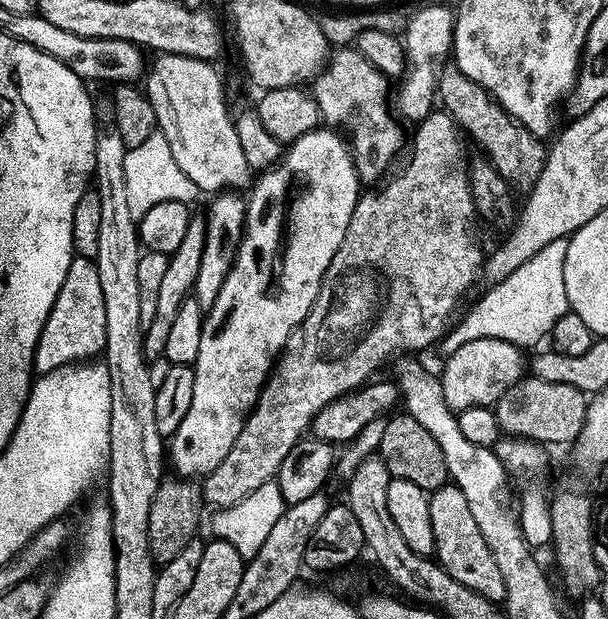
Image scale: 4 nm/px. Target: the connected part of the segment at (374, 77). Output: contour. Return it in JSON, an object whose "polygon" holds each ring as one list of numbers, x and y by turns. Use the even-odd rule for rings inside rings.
{"polygon":[[350,46,339,47,312,81,312,95,318,104,318,115,327,125,346,128,345,135,354,157,354,169,362,182,381,181,387,175,386,167,402,148,402,128,394,121,386,105,386,84,387,77,377,72]]}

